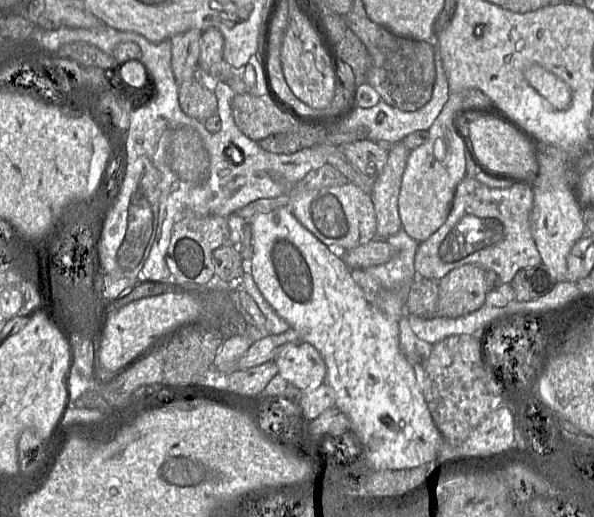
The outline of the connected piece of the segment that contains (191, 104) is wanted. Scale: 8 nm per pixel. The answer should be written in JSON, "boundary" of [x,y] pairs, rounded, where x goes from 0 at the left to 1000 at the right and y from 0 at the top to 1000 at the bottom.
{"boundary":[[[337,137],[333,153],[301,164],[301,201],[311,221],[343,236],[365,221],[365,188],[359,178],[359,151]]]}

